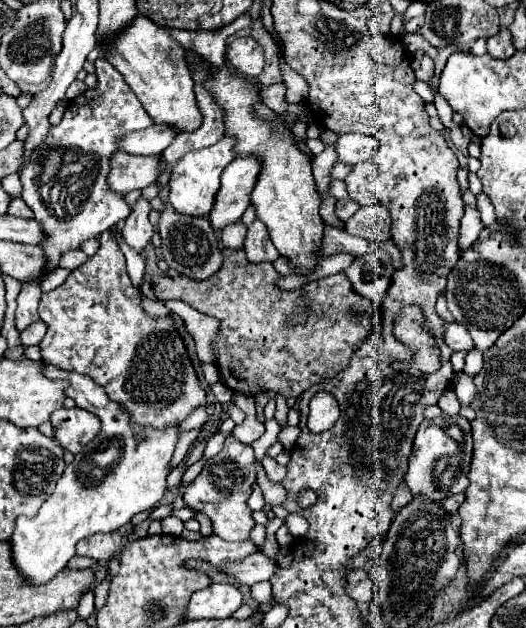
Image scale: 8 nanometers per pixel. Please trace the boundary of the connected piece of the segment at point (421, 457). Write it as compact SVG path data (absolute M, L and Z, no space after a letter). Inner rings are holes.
M441 415L435 419L425 419L415 435L413 453L409 457L409 471L405 475L405 483L413 493L423 493L431 501L443 501L447 495L463 493L469 485L467 473L471 463L473 439L471 425L461 415ZM451 427L459 427L463 437L455 439L449 435Z

